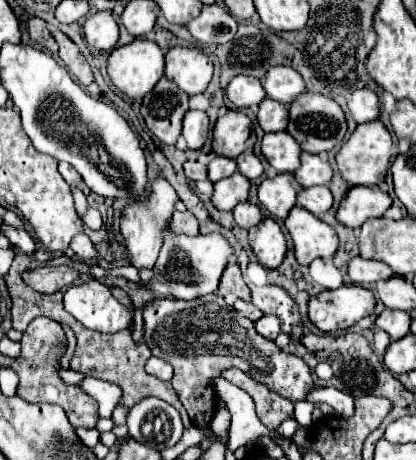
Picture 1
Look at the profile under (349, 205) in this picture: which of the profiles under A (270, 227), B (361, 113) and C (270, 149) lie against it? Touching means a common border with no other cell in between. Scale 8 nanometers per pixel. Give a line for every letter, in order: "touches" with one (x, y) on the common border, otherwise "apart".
A: apart
B: apart
C: apart

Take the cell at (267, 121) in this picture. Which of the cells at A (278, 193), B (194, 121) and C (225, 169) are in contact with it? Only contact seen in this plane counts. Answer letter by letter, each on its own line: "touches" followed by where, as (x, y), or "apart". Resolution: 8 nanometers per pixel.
A: apart
B: apart
C: apart

